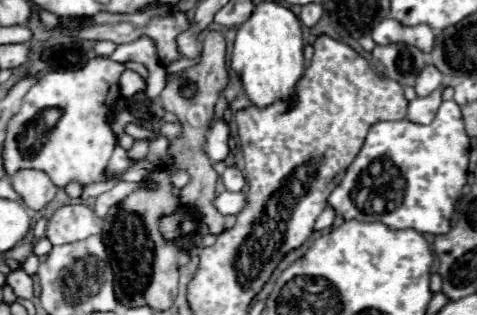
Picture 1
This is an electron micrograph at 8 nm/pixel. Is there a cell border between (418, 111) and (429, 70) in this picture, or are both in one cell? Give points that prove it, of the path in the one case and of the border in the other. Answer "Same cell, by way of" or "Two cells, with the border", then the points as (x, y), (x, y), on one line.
Two cells, with the border (414, 95), (417, 95), (418, 97), (425, 97), (431, 95), (434, 91), (437, 90)

